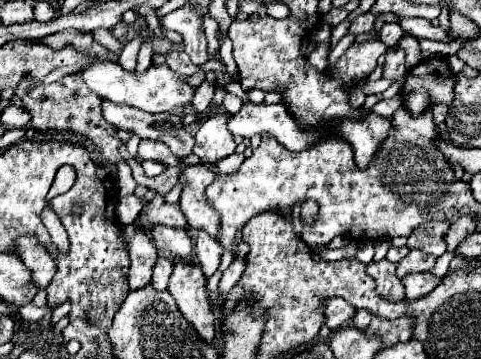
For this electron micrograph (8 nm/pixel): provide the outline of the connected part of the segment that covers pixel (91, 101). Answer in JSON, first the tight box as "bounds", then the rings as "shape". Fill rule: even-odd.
{"bounds":[16,75,136,195],"shape":[[[24,75],[22,81],[18,83],[16,97],[22,101],[24,111],[32,117],[30,127],[34,127],[38,131],[50,131],[50,129],[52,131],[70,131],[70,133],[76,133],[76,135],[90,139],[100,149],[100,153],[112,165],[116,165],[116,169],[118,169],[118,193],[128,195],[136,189],[136,181],[132,179],[130,165],[120,155],[122,141],[118,137],[118,127],[110,125],[102,117],[102,97],[98,97],[96,93],[90,93],[90,89],[82,81],[82,77],[66,77],[58,83],[46,85],[46,83],[38,83],[30,75]]]}

